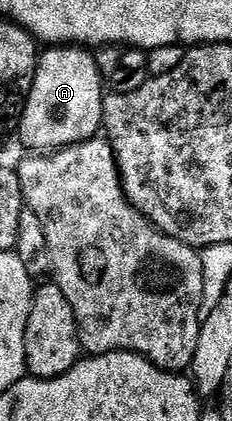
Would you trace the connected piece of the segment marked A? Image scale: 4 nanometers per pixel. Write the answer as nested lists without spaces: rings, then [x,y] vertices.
[[[78,45],[44,49],[39,56],[33,92],[29,92],[17,137],[31,152],[54,152],[78,142],[88,142],[100,133],[104,97],[105,80],[90,49]]]

